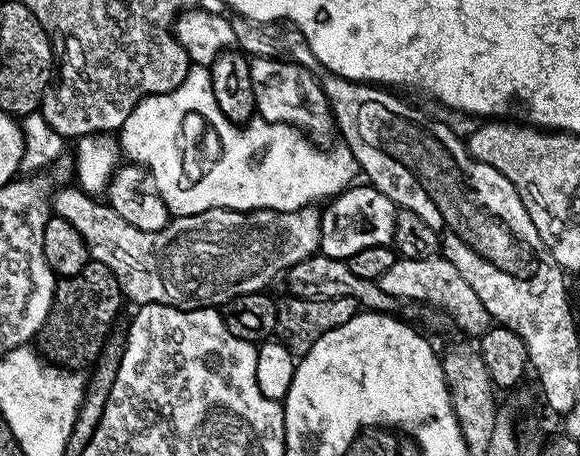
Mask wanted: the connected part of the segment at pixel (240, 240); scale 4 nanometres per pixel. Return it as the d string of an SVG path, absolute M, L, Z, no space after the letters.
M77 185L62 186L53 195L53 211L58 218L69 221L87 246L87 254L94 262L105 265L117 277L119 288L135 305L160 303L192 311L198 307L222 308L229 301L254 291L263 291L278 280L297 261L305 261L319 251L318 206L303 207L299 211L234 211L225 208L206 208L192 215L172 218L165 229L142 231L133 229L106 202L92 197Z

